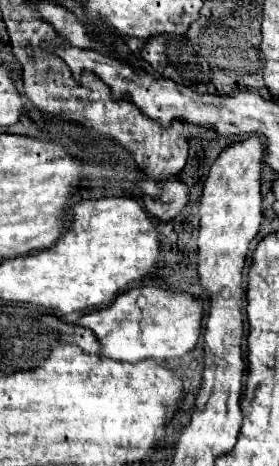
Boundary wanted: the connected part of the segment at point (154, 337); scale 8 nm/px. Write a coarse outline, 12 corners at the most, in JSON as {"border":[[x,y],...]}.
{"border":[[141,287],[81,315],[107,359],[161,363],[197,345],[201,301]]}

